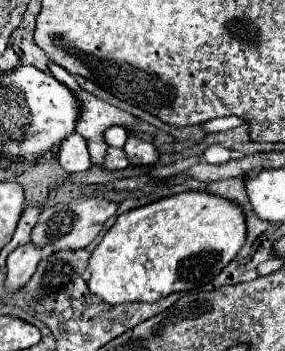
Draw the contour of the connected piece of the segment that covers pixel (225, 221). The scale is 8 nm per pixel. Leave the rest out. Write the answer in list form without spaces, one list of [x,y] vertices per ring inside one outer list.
[[[199,191],[171,195],[121,213],[115,225],[105,233],[101,243],[91,253],[87,265],[89,291],[109,305],[121,305],[135,301],[155,303],[175,291],[197,289],[199,285],[205,285],[215,275],[219,275],[221,269],[225,269],[243,247],[247,233],[243,219],[245,217],[241,207],[233,207],[233,203],[225,203],[225,199],[213,199],[213,195],[205,195]]]

